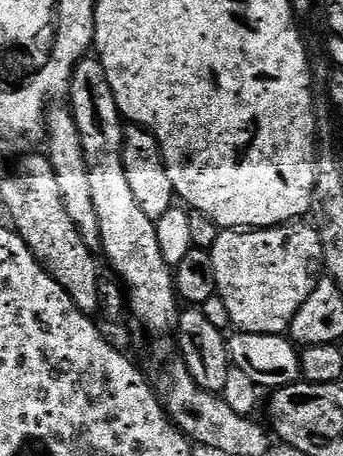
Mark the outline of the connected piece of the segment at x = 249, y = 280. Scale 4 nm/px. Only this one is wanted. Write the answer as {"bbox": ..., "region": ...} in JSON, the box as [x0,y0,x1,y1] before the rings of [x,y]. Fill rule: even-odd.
{"bbox":[209,220,324,335],"region":[[[302,220],[287,222],[284,226],[222,230],[209,252],[212,265],[216,267],[217,297],[222,298],[228,308],[231,327],[243,334],[285,335],[296,312],[300,312],[300,304],[304,304],[304,300],[312,296],[312,288],[316,288],[324,270],[318,231]]]}

